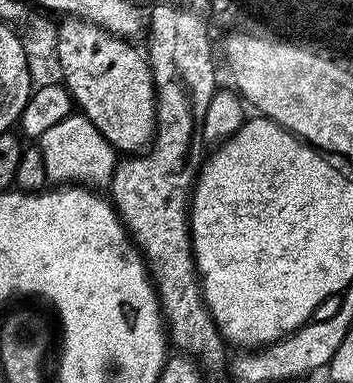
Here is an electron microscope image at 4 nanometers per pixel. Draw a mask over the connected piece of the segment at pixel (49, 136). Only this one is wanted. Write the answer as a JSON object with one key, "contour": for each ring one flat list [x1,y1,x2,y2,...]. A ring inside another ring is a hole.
{"contour":[[74,113,63,117,47,133,43,133,39,140,39,146,43,153,43,165,47,165,47,177,50,181,56,181,61,185,88,185,97,189,108,184,113,177,113,171,119,162,118,152,91,125,89,118,80,113]]}

